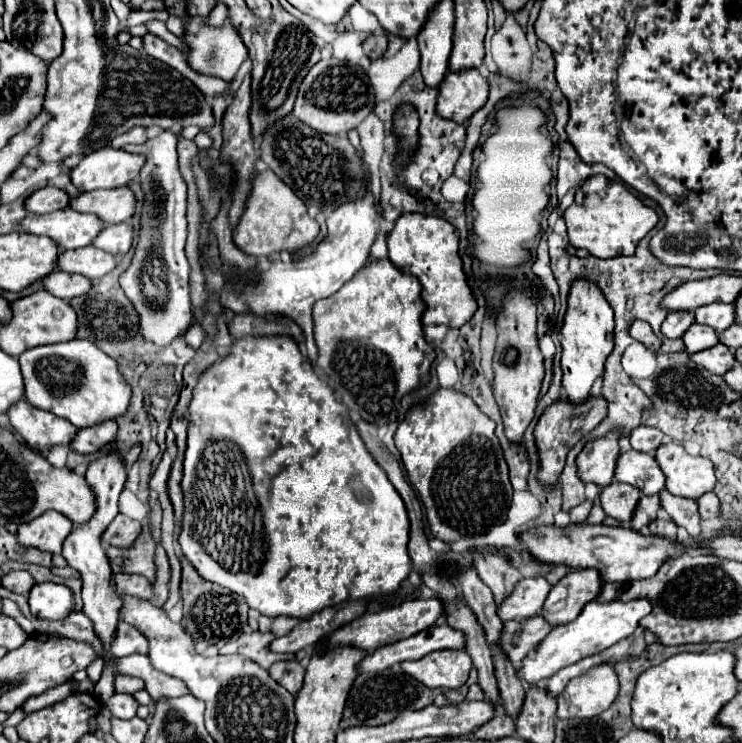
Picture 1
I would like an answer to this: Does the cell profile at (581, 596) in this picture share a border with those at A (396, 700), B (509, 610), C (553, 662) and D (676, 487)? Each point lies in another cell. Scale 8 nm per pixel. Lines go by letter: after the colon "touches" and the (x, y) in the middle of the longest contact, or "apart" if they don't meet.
A: apart
B: touches (545, 600)
C: touches (576, 617)
D: apart

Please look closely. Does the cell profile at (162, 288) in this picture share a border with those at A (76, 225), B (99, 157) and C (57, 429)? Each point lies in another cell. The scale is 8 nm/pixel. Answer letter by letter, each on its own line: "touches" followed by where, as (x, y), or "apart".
A: apart
B: touches (138, 154)
C: apart

